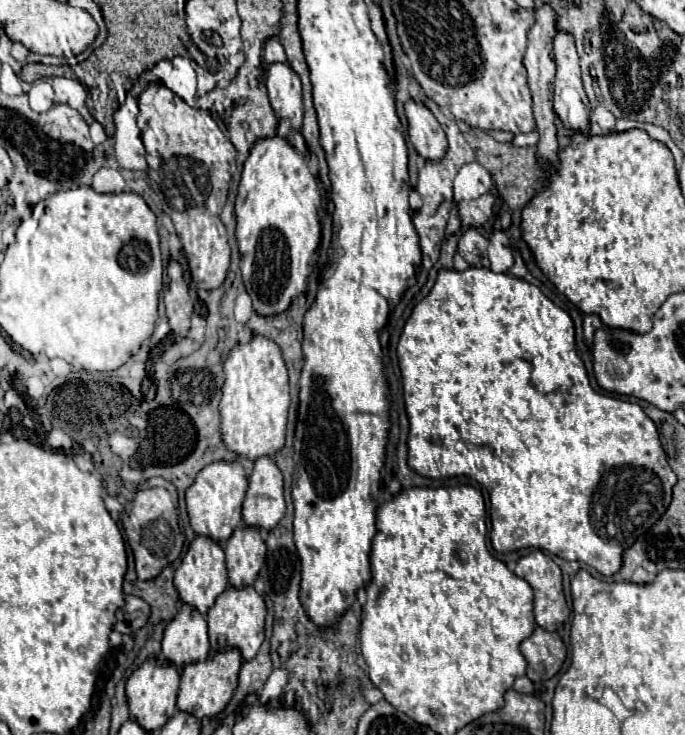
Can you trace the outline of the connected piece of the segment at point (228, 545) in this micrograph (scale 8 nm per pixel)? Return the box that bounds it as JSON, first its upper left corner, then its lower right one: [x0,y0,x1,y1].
[225,526,265,588]

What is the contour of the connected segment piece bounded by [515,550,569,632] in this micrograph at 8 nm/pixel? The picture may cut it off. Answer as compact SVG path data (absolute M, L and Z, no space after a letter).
M531 550L517 562L515 574L533 588L535 624L547 632L559 630L569 618L569 608L561 588L561 570L553 558L541 550Z

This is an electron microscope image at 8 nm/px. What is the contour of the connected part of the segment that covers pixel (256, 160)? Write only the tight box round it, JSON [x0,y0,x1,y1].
[235,134,321,314]

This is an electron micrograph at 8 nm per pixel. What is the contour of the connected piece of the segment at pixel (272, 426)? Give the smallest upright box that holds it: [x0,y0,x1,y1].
[221,334,289,460]

